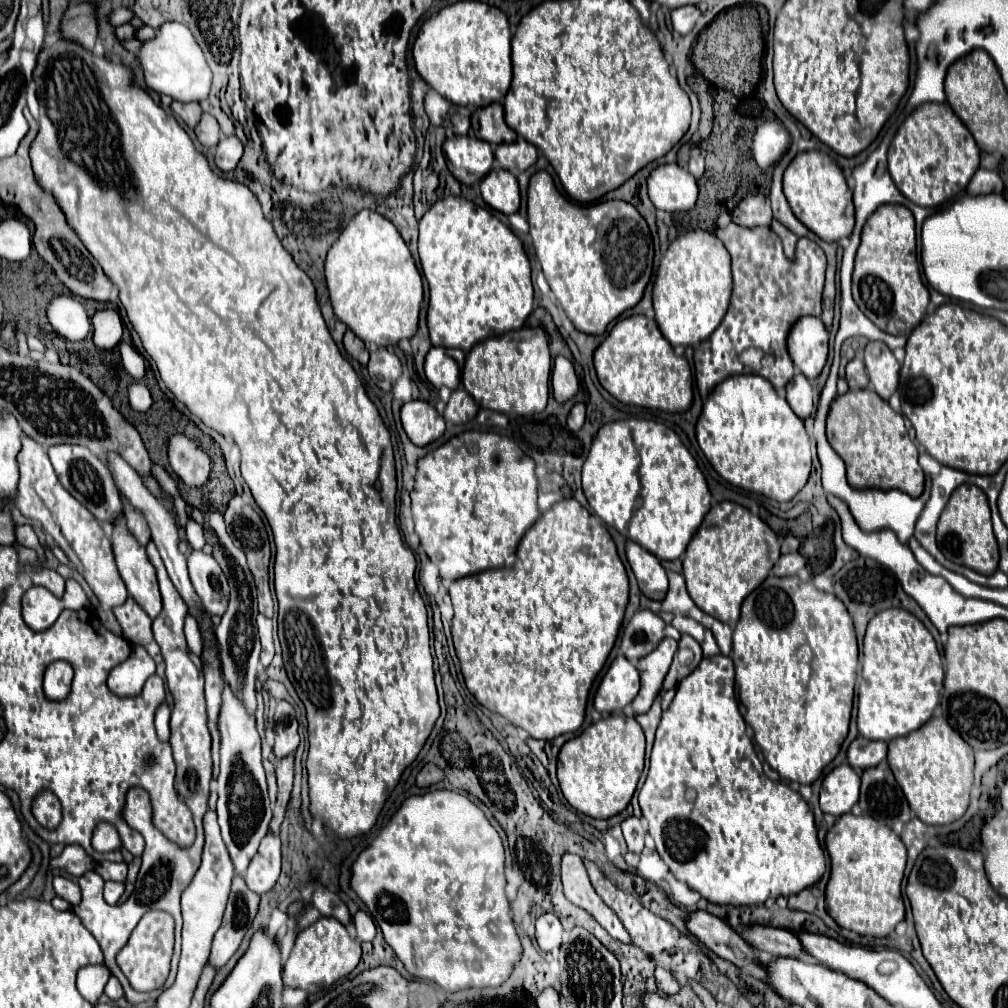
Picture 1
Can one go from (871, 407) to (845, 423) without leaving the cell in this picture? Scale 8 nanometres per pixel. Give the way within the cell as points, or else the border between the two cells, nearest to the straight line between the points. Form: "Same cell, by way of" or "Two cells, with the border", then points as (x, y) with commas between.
Same cell, by way of (857, 409)

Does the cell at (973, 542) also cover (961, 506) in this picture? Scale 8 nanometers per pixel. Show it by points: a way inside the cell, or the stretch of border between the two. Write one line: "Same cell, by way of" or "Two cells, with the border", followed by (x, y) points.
Same cell, by way of (970, 524)

